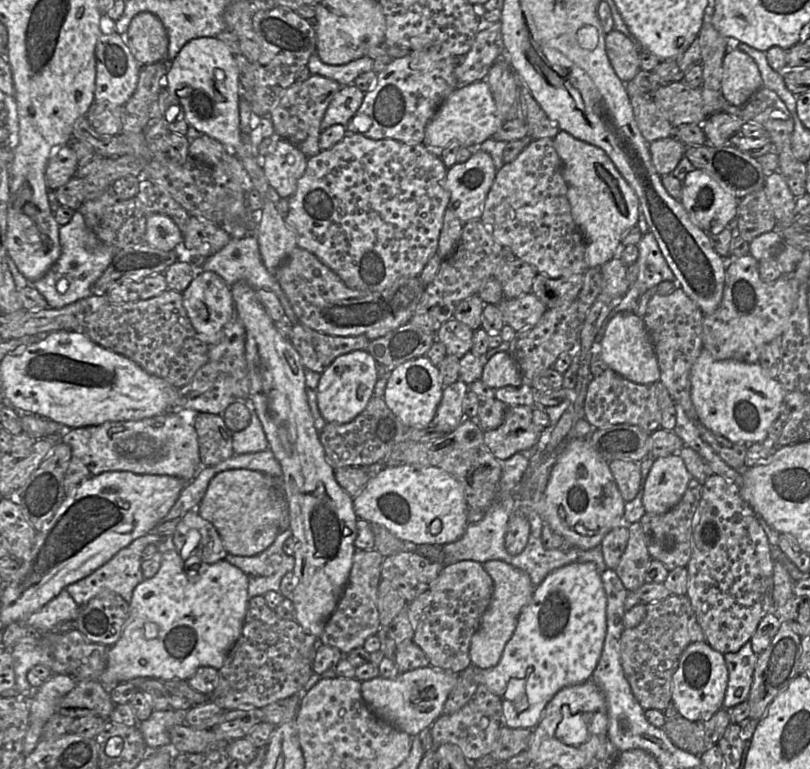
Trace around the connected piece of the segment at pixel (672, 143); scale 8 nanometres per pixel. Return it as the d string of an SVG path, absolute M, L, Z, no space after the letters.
M675 137L663 138L649 144L652 163L659 175L672 173L685 155L686 145Z

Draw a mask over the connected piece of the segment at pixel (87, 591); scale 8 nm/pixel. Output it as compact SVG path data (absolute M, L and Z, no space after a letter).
M148 533L132 541L128 546L119 550L110 560L101 567L97 568L88 576L80 579L66 587L67 592L71 595L75 603L79 606L84 606L89 600L96 597L103 591L113 591L118 593L123 599L130 603L135 587L145 578L141 570L141 562L143 560L143 550L153 544L159 546L160 540L167 538L166 534L151 534Z

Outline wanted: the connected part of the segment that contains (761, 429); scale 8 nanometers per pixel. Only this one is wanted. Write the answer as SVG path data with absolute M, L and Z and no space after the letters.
M704 348L692 365L690 381L691 399L702 424L739 444L763 443L784 401L781 384L765 374L758 362L716 360Z

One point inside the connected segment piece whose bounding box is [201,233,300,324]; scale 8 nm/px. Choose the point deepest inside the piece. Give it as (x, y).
(240, 260)

